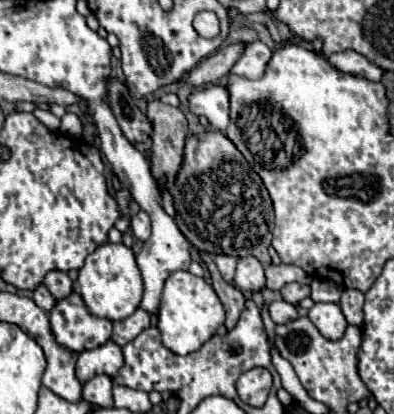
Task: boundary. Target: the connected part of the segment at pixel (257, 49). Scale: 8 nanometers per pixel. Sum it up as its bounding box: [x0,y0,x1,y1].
[231,41,273,79]

